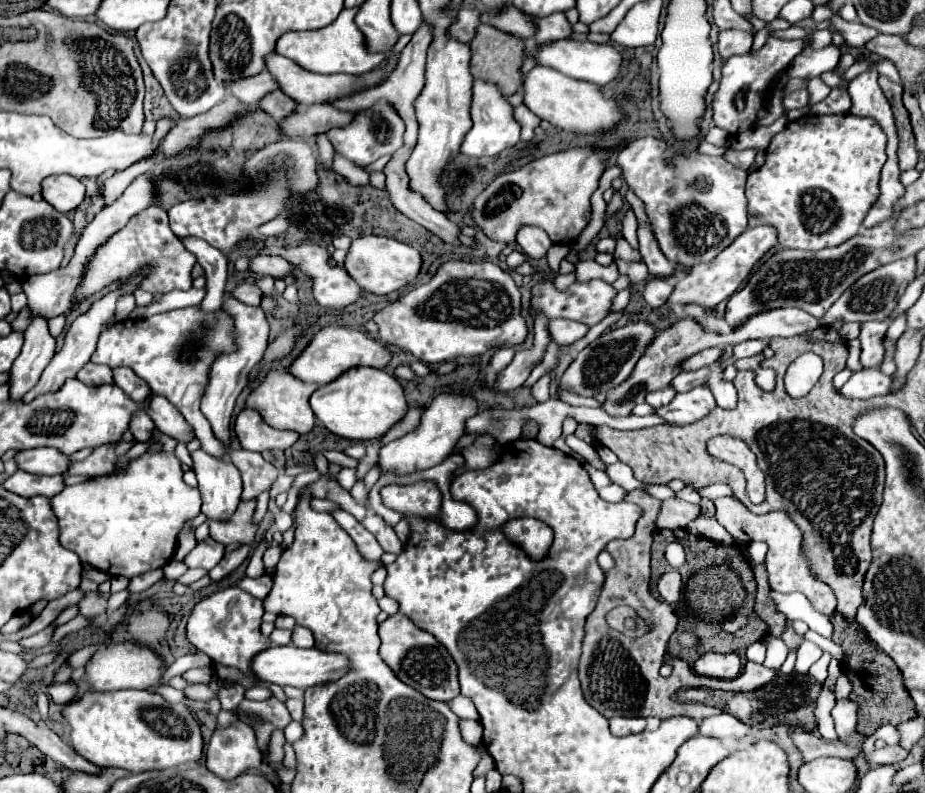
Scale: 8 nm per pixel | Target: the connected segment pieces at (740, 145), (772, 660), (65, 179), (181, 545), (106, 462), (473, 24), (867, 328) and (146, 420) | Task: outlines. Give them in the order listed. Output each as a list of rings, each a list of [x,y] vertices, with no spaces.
[[[782,115],[780,119],[776,119],[776,121],[774,121],[772,125],[768,125],[768,127],[754,125],[752,129],[742,131],[738,137],[734,137],[730,147],[736,149],[736,151],[740,151],[740,149],[750,149],[750,147],[764,151],[764,149],[768,147],[770,139],[772,139],[776,133],[780,133],[780,131],[786,127],[786,123],[788,123],[788,119],[786,119],[786,115]]]
[[[766,635],[764,641],[766,641],[766,645],[768,645],[768,651],[766,651],[766,659],[764,659],[762,665],[776,671],[776,669],[780,669],[780,665],[782,665],[784,659],[786,659],[786,645],[784,645],[780,639],[774,639],[774,637],[770,637],[770,635]]]
[[[50,175],[42,181],[42,197],[62,213],[74,211],[84,201],[84,185],[72,175]]]
[[[186,523],[182,535],[178,537],[178,547],[176,547],[176,553],[174,553],[174,559],[178,559],[178,561],[182,561],[182,559],[196,547],[194,533],[190,533],[188,529],[190,529],[190,523]]]
[[[102,445],[98,449],[94,449],[94,453],[90,457],[86,457],[84,461],[80,463],[74,463],[72,467],[69,467],[68,471],[63,474],[66,478],[71,475],[84,475],[84,477],[102,477],[102,475],[108,475],[112,473],[112,465],[114,465],[114,445]]]
[[[460,9],[454,25],[450,27],[450,35],[458,37],[462,43],[470,43],[476,35],[476,27],[480,25],[478,9]]]
[[[868,321],[862,323],[860,332],[860,363],[864,367],[878,367],[884,359],[884,345],[888,324],[884,321]]]
[[[144,409],[134,415],[134,421],[130,423],[130,431],[136,437],[136,441],[146,443],[146,441],[152,439],[152,435],[154,435],[154,421],[144,413]]]

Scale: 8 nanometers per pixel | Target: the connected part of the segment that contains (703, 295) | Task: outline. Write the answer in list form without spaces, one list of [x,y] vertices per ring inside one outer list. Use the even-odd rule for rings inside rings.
[[[760,225],[760,227],[748,227],[732,245],[728,245],[726,249],[722,249],[722,253],[718,253],[712,261],[708,263],[700,263],[690,267],[690,271],[676,283],[672,295],[668,297],[666,305],[702,305],[706,309],[718,305],[720,301],[728,299],[732,293],[736,293],[746,277],[750,275],[752,267],[756,265],[756,261],[776,245],[776,233],[772,227],[768,225]]]

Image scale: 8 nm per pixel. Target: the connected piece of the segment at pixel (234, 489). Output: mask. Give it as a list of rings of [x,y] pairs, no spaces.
[[[202,449],[194,451],[192,459],[202,493],[202,513],[208,521],[230,521],[242,495],[240,471],[230,461],[210,457]]]

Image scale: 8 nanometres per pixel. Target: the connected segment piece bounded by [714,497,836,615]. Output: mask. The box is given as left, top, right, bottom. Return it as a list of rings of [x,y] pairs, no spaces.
[[[730,497],[718,499],[718,501],[714,501],[714,505],[716,505],[716,515],[724,515],[724,517],[718,517],[718,521],[722,521],[720,525],[726,527],[726,531],[732,535],[734,543],[744,543],[744,545],[748,545],[752,541],[768,543],[766,573],[768,573],[768,583],[774,591],[782,591],[782,593],[800,591],[824,615],[834,613],[834,609],[836,609],[834,591],[826,583],[814,579],[814,575],[810,573],[810,567],[806,565],[806,557],[802,557],[802,549],[800,549],[802,531],[798,529],[798,525],[794,525],[794,521],[790,517],[786,517],[786,513],[754,515],[740,501],[730,499]]]

